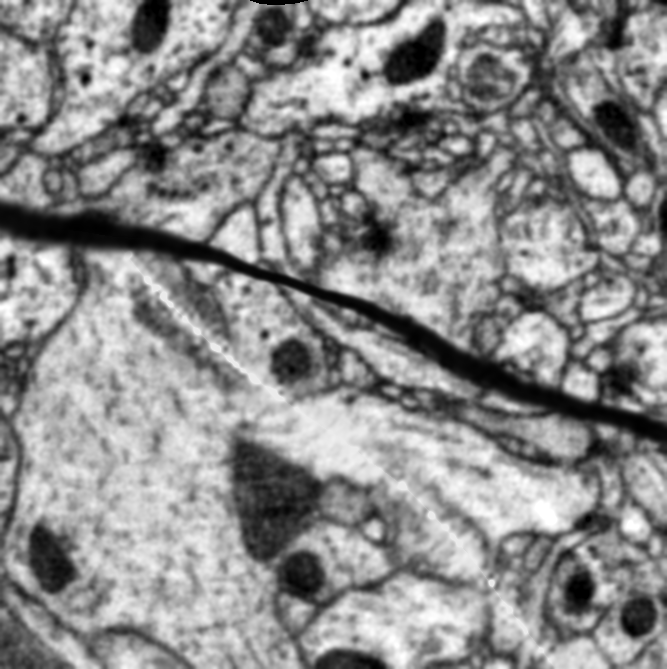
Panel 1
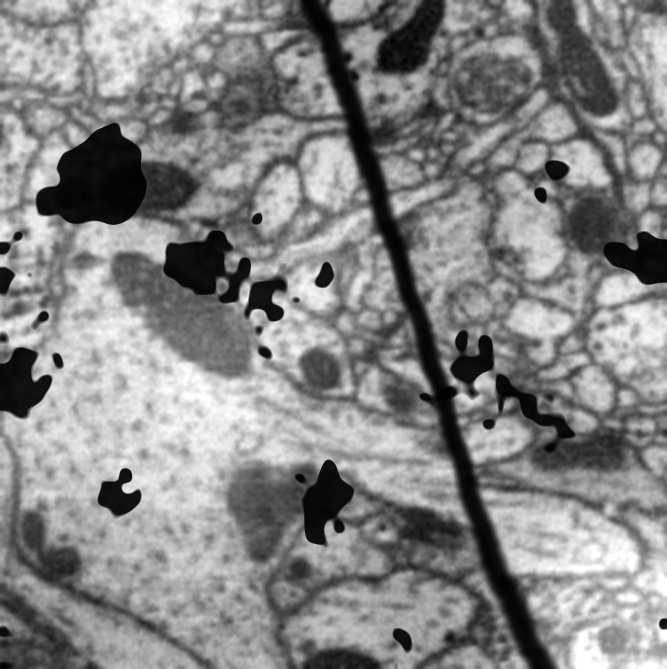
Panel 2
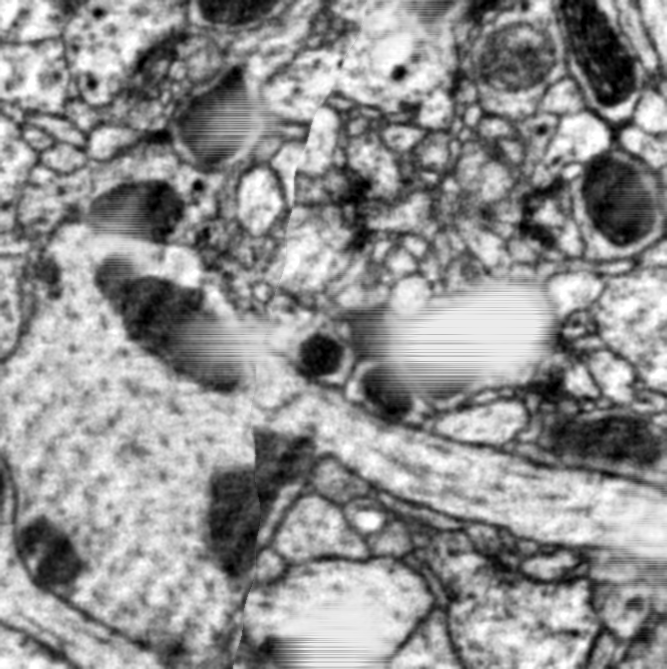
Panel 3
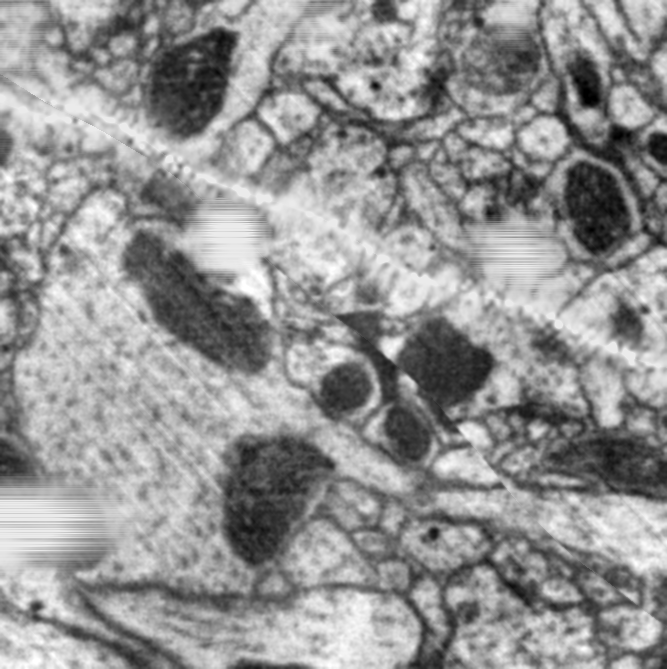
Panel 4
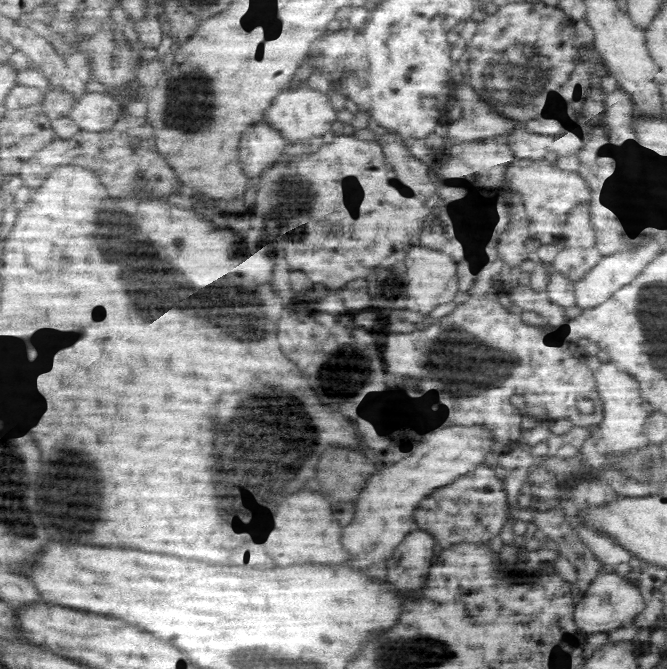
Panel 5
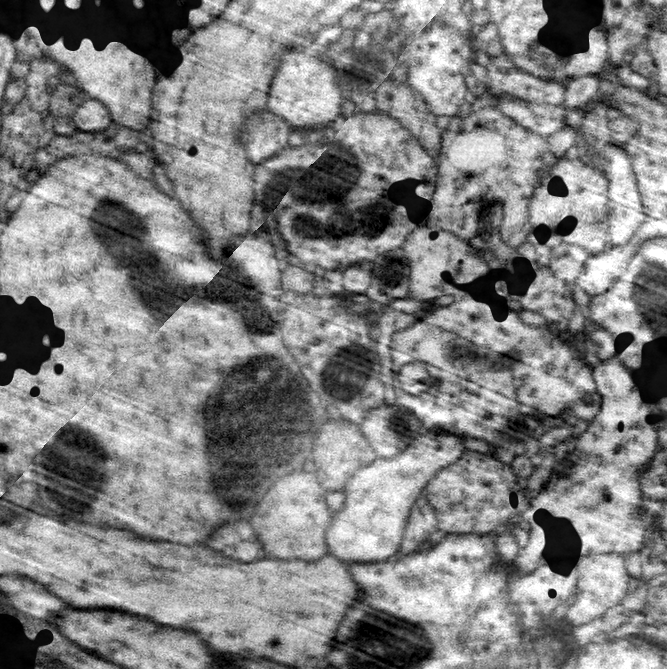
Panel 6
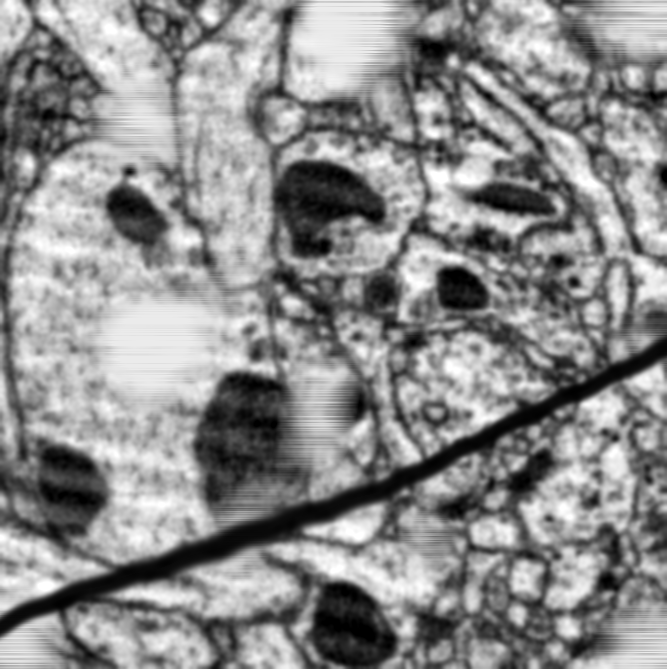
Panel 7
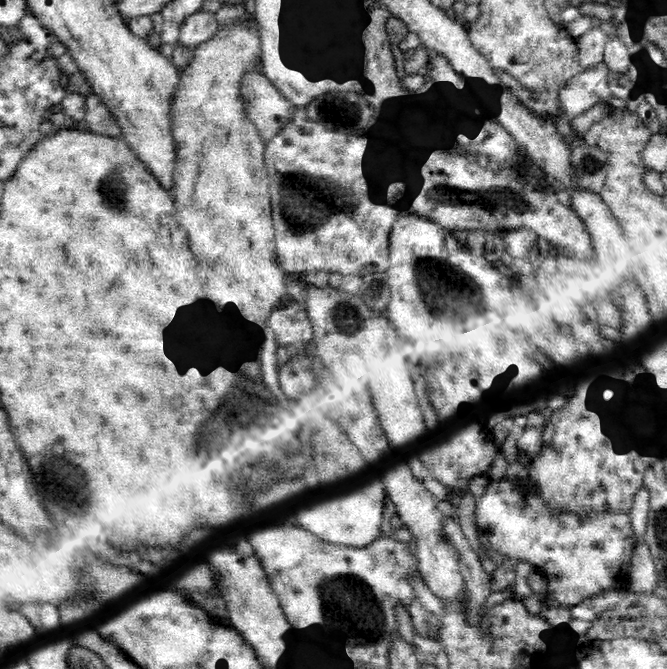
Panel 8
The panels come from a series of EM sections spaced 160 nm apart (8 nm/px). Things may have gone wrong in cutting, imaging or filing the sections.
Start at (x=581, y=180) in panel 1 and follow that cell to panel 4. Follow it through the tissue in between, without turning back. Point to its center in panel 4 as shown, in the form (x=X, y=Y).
(x=544, y=138)

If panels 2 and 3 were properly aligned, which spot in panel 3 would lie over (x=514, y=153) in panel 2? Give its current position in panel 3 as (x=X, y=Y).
(x=534, y=128)

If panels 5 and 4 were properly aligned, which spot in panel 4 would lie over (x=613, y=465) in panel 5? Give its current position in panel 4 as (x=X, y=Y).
(x=596, y=465)

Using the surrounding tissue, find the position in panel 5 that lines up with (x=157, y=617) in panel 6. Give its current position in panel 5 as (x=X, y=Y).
(x=158, y=625)

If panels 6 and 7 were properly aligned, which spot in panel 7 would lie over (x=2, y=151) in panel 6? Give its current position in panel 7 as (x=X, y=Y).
(x=17, y=144)

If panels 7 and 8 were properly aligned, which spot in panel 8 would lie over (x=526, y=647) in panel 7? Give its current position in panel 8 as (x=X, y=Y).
(x=537, y=648)

